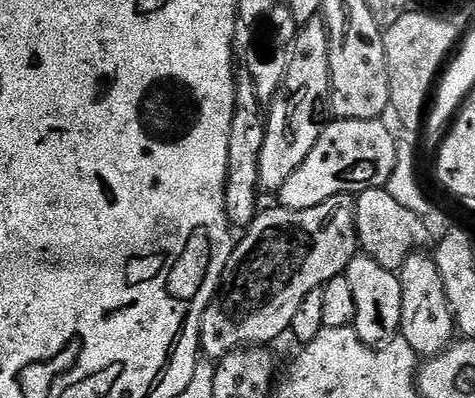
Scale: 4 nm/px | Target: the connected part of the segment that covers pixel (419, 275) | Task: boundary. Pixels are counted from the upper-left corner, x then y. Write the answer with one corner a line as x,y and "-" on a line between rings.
417,250
407,256
398,269
400,285
402,286
402,322
399,335
416,351
417,357
431,358
439,352
445,352
457,335
456,323
450,310
450,302
446,298
446,286
442,286
442,274
438,274
438,266
431,255
423,256
423,251

